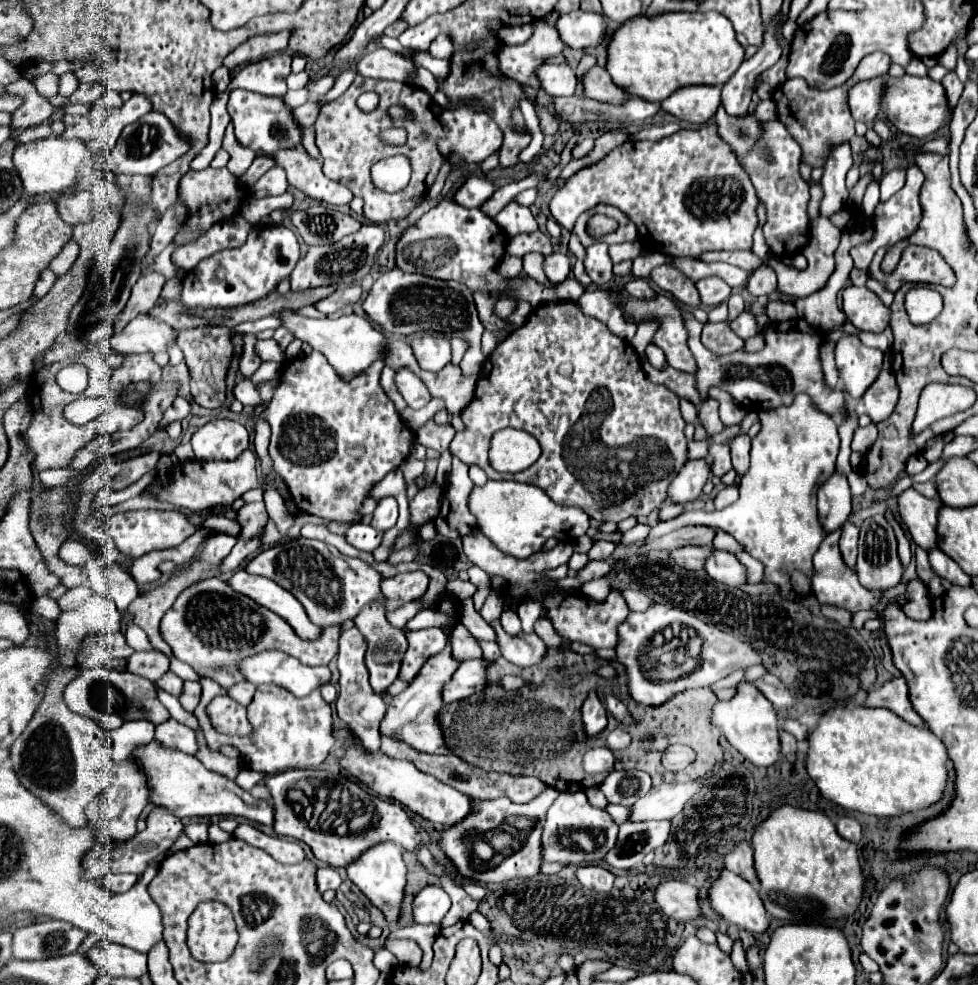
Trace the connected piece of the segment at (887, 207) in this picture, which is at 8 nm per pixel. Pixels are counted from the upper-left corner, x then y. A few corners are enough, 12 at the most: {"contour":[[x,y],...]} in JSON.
{"contour":[[908,167],[906,185],[876,207],[874,239],[850,249],[868,269],[880,247],[908,239],[922,219],[922,171]]}

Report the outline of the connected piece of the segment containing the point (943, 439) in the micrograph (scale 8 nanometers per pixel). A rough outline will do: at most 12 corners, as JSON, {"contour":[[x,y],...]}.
{"contour":[[952,433],[930,439],[924,457],[938,461]]}

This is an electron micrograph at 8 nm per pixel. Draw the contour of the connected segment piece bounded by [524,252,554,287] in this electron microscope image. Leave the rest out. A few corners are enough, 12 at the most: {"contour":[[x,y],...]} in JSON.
{"contour":[[524,255],[524,271],[544,287],[554,283],[542,269],[544,255]]}

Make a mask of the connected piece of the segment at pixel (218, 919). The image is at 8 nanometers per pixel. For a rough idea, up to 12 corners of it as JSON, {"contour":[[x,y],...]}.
{"contour":[[202,903],[188,919],[198,961],[224,961],[238,941],[224,903]]}

